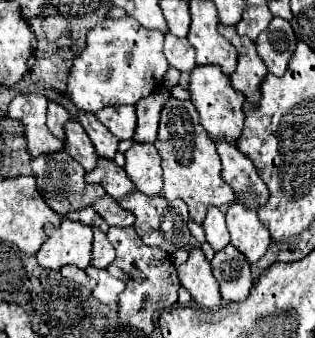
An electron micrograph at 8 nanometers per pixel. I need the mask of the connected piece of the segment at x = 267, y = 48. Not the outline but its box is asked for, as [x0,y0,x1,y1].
[255,17,295,77]

